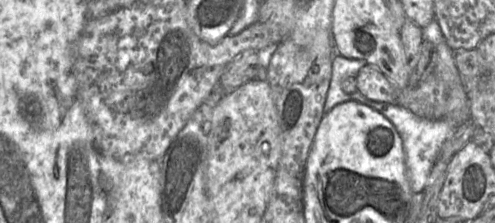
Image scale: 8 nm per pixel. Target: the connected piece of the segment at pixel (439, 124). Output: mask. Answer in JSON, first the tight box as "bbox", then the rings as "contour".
{"bbox":[351,99,459,194],"contour":[[[353,99],[351,101],[359,102],[378,111],[392,123],[402,140],[410,189],[413,194],[422,192],[425,188],[431,169],[439,157],[442,145],[459,125],[456,124],[456,122],[424,119],[414,115],[403,107],[388,103],[375,102],[369,99],[367,99],[368,103],[365,103],[360,99]]]}

